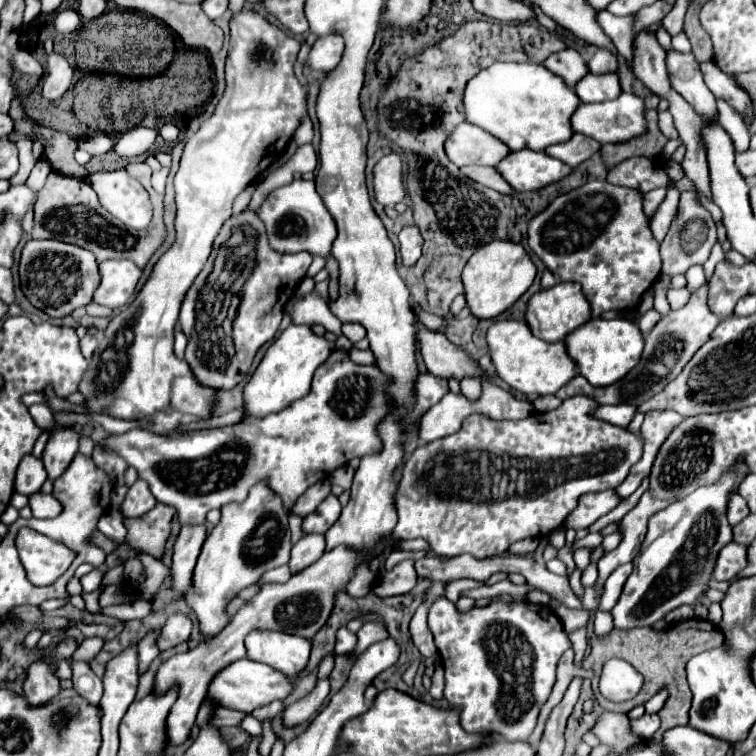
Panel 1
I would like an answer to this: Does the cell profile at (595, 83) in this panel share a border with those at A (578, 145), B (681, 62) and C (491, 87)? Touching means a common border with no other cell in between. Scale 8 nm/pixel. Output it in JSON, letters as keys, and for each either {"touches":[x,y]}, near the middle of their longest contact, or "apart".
{"A":"apart","B":"apart","C":{"touches":[577,95]}}

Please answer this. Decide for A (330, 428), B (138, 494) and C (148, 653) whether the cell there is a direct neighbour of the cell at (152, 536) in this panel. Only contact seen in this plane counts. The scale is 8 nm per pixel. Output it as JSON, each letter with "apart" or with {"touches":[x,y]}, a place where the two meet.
{"A":{"touches":[170,505]},"B":{"touches":[142,514]},"C":"apart"}

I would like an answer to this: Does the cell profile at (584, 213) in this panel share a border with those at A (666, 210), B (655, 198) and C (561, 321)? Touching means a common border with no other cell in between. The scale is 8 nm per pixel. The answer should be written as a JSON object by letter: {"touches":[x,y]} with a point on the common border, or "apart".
{"A":{"touches":[653,233]},"B":{"touches":[642,209]},"C":{"touches":[581,292]}}

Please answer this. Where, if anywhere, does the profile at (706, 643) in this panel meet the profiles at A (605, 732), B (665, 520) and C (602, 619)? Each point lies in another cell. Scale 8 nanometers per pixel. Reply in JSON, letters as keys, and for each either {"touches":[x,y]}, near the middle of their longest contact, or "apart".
{"A":{"touches":[616,711]},"B":{"touches":[632,628]},"C":{"touches":[605,633]}}

